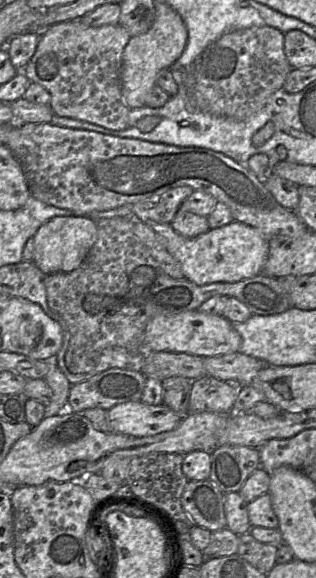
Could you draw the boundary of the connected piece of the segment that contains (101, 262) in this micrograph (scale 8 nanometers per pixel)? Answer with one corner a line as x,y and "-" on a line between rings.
114,217
109,219
100,219
96,221
96,226
98,228
97,240
95,244
90,249
88,255
82,262
82,264
75,270
71,272
57,272
46,276
45,285
46,285
46,293
47,293
47,302
49,307
57,312
59,315
67,323
67,332
69,334
69,341
67,350
64,356
56,355
53,359
53,362
58,366
58,368
64,372
66,369
72,374
83,374
88,373
95,368
97,365
99,358
101,359
100,355
102,351
108,347
121,347
126,349
129,352
142,352
146,351
144,349
144,338
145,338
145,329
149,321
160,314
177,314
185,311
192,311
198,309
203,302
208,300
213,296
227,296
227,297
234,297
245,304
252,314
261,315
261,316
268,316
268,315
275,315
285,312
286,310
293,307
292,300
290,295
287,291
280,285
280,282
274,278
267,276
263,273
256,275
254,277
241,280
239,282
234,283
211,283
207,285
197,285
186,278
183,279
173,279
169,275
167,275
164,270
160,267
158,262
152,257
150,251
147,247
139,240
139,238
133,232
134,226
134,218
131,217

